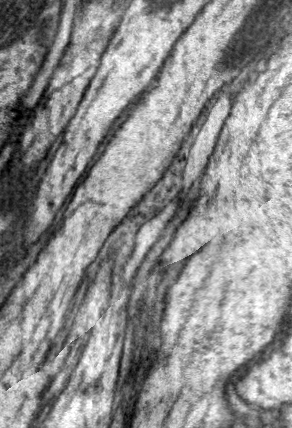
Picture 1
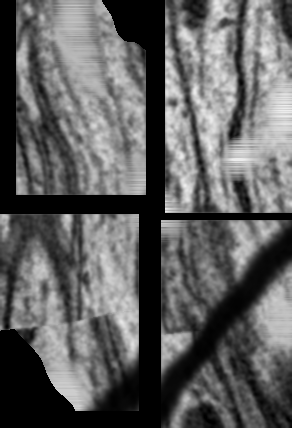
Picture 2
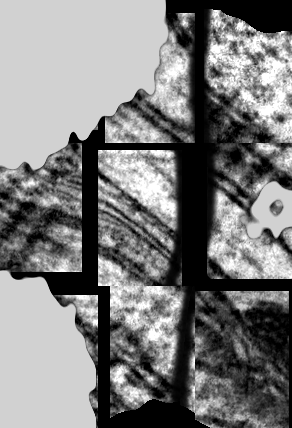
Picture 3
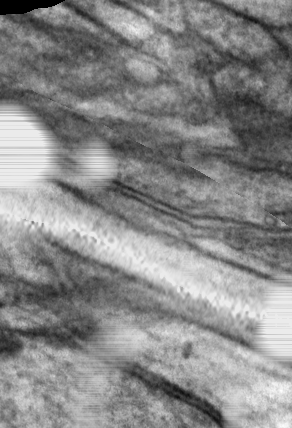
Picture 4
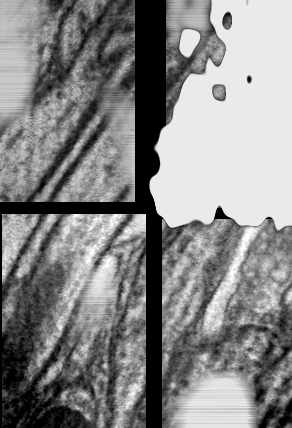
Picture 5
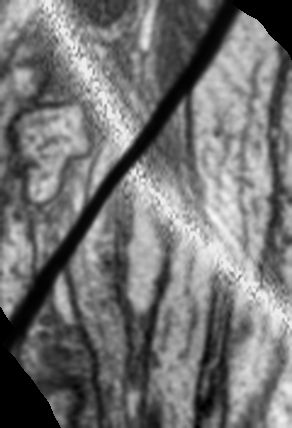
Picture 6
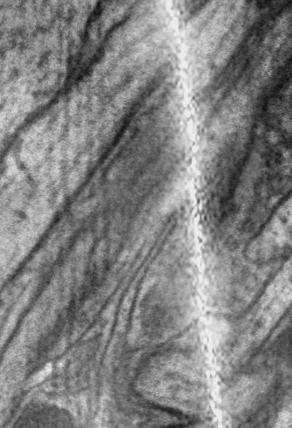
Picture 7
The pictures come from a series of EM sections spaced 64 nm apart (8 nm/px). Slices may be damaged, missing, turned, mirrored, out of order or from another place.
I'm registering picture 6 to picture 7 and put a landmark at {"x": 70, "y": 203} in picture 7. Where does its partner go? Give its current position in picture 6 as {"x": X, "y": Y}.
{"x": 190, "y": 170}

